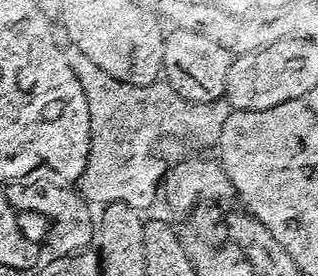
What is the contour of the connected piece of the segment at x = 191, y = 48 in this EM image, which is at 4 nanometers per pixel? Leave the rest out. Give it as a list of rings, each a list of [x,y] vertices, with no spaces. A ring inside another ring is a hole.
[[[176,28],[166,33],[163,42],[163,76],[181,98],[189,102],[213,102],[226,97],[225,82],[229,82],[229,66],[233,59],[230,48],[221,46],[221,42],[213,42],[205,34],[197,34],[197,30],[181,30]]]

